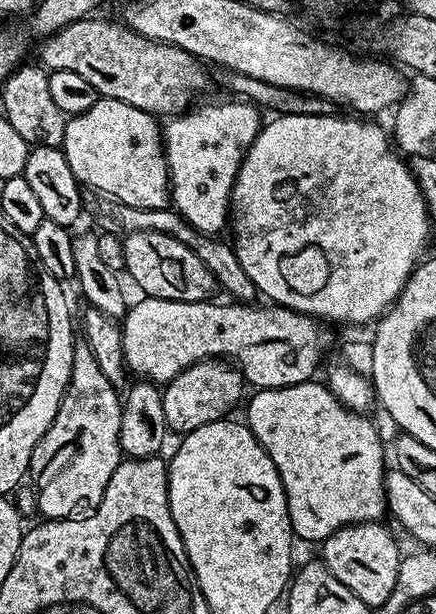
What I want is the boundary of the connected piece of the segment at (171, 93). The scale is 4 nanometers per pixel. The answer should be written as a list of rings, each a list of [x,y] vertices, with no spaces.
[[[98,18],[77,20],[45,37],[38,48],[38,56],[42,59],[39,60],[41,67],[50,72],[72,70],[72,74],[80,74],[80,78],[86,79],[98,92],[99,97],[128,102],[128,106],[136,106],[158,118],[170,118],[181,113],[197,92],[205,90],[207,65],[198,57],[188,54],[188,50],[180,50],[180,46],[144,38],[144,34],[132,30],[124,22],[118,21],[117,24],[114,20],[94,19]]]

